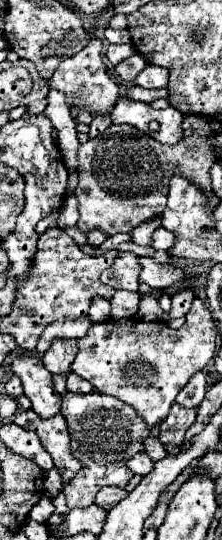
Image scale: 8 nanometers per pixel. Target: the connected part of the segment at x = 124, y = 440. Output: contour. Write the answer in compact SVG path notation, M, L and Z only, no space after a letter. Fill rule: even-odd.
M67 392L63 396L61 408L67 408L67 414L63 416L67 418L69 424L73 456L77 456L77 460L81 460L83 464L75 478L69 484L65 484L63 492L67 496L69 508L85 508L95 504L95 496L101 488L127 486L127 482L133 478L133 472L127 468L127 460L143 448L141 440L149 436L149 426L129 404L99 392L93 394Z

